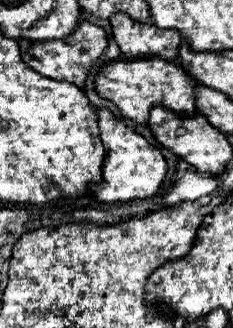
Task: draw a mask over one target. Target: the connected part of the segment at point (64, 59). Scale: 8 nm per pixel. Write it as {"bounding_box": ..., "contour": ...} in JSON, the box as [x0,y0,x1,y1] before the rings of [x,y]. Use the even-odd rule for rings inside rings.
{"bounding_box":[18,27,108,87],"contour":[[[78,27],[76,31],[72,31],[72,37],[64,37],[64,39],[50,39],[50,41],[18,41],[20,45],[20,53],[26,65],[30,65],[32,69],[36,69],[38,73],[50,77],[50,79],[58,79],[58,81],[72,81],[78,87],[84,87],[86,75],[90,69],[90,65],[102,55],[102,51],[108,45],[106,39],[106,31],[102,27]]]}

